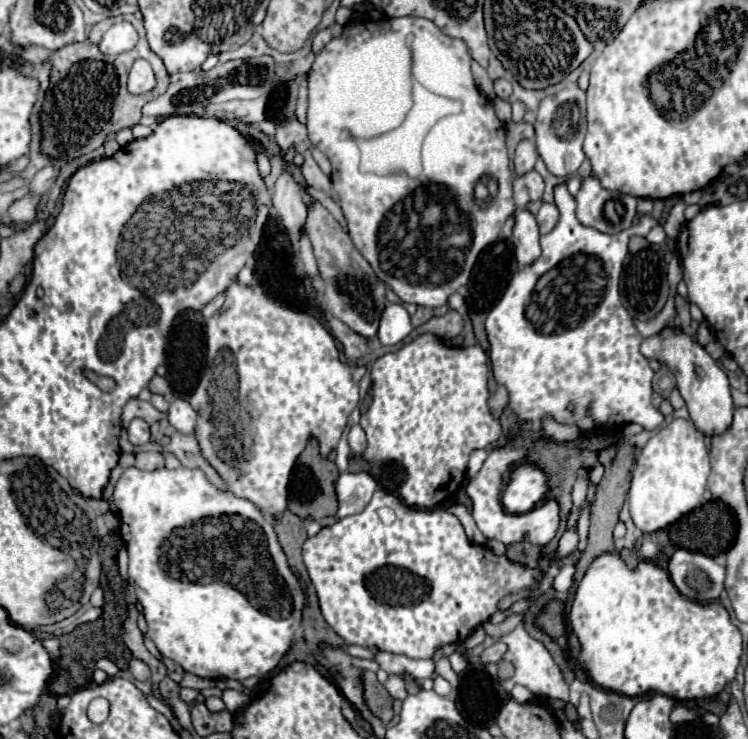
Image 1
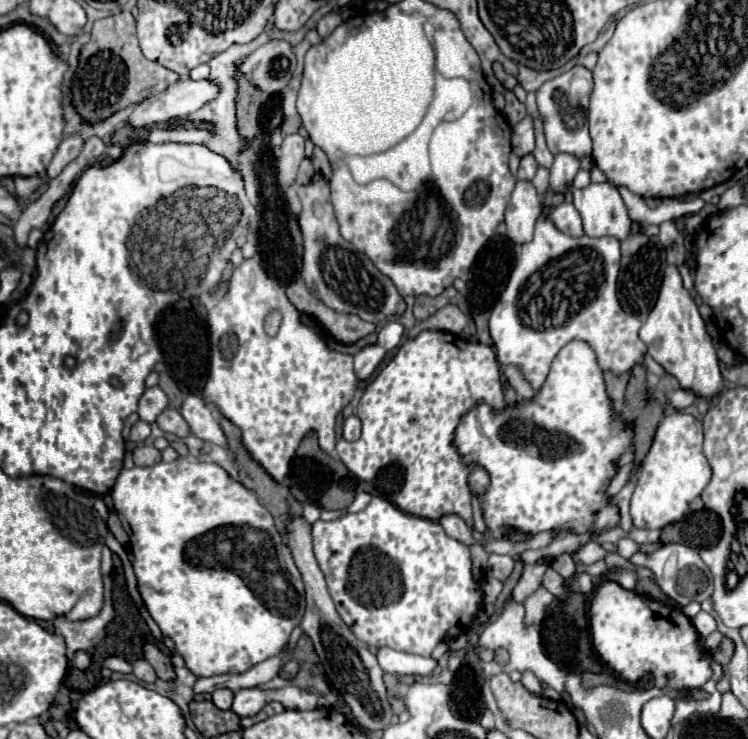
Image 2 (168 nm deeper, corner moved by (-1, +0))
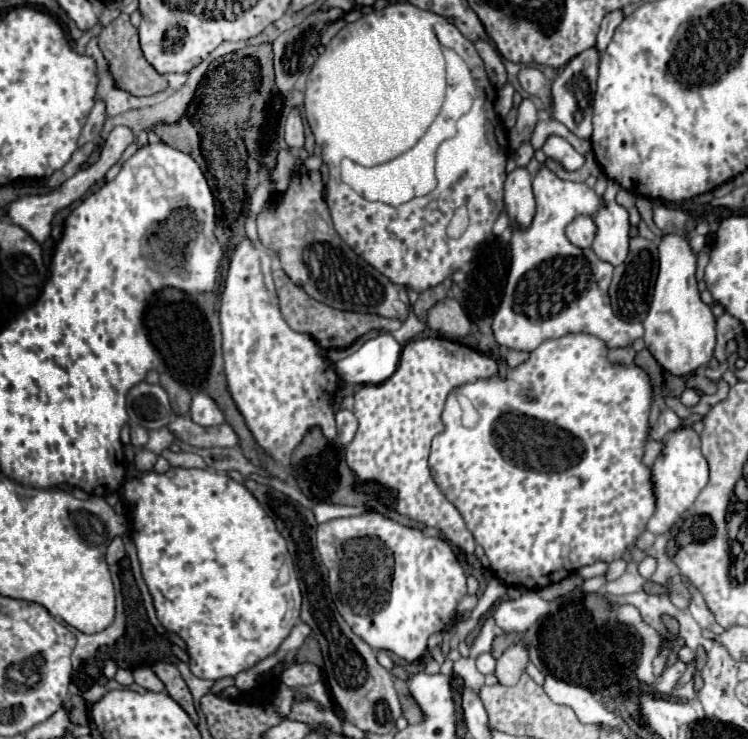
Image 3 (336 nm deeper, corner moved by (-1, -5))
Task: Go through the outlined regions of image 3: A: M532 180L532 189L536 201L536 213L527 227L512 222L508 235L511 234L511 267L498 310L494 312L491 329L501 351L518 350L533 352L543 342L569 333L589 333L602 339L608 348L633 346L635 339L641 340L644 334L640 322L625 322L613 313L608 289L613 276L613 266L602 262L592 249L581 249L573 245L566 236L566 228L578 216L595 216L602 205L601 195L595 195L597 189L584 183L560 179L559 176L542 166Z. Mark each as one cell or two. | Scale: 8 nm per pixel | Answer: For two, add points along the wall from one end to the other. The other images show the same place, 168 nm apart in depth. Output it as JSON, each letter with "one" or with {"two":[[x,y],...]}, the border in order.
{"A":"one"}

